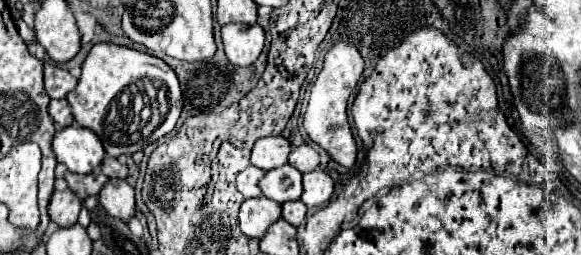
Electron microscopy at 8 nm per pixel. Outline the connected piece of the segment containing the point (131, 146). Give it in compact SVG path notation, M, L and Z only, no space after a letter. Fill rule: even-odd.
M97 43L93 45L93 49L83 61L83 73L79 77L75 91L65 97L71 105L75 121L91 129L101 139L105 153L109 157L129 155L141 149L137 147L137 143L131 143L131 137L129 137L129 125L133 121L133 95L129 91L129 85L141 79L157 79L169 85L167 87L169 95L177 95L177 87L175 87L179 85L177 75L163 59L129 49L129 47L113 45L113 43Z

